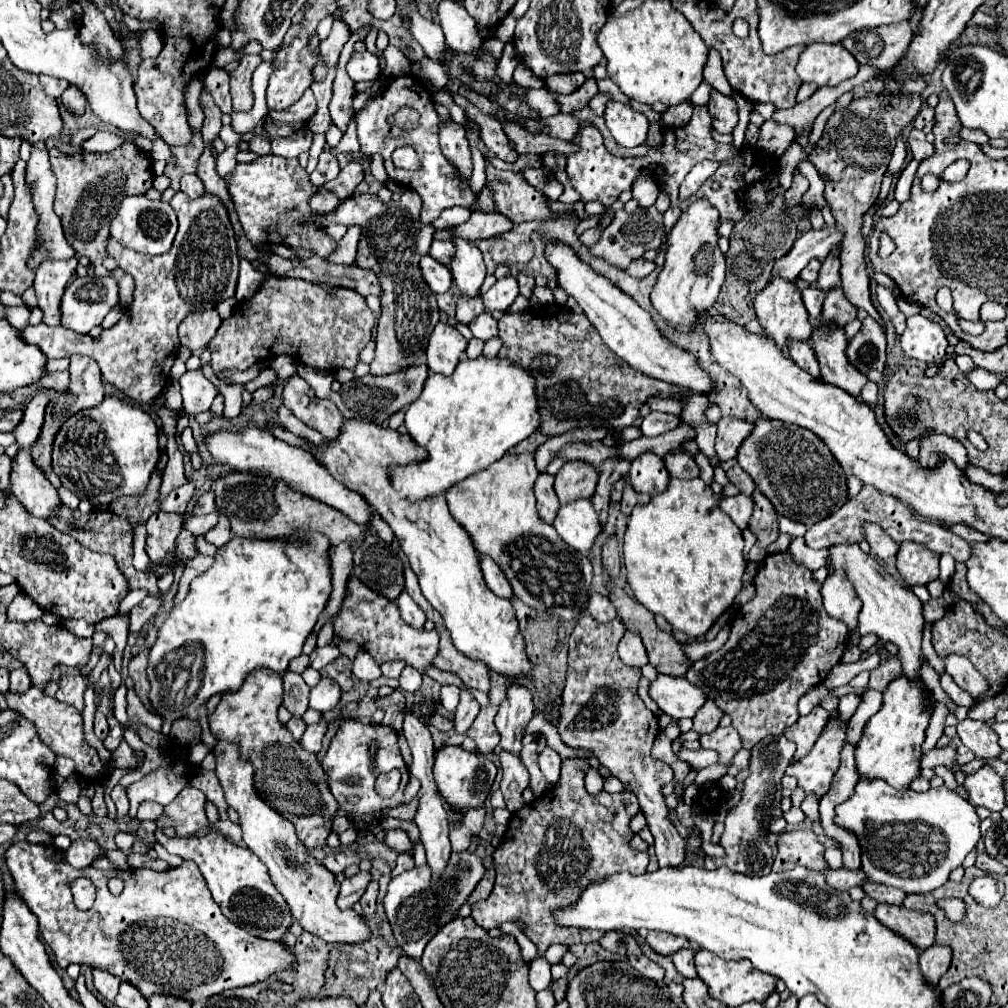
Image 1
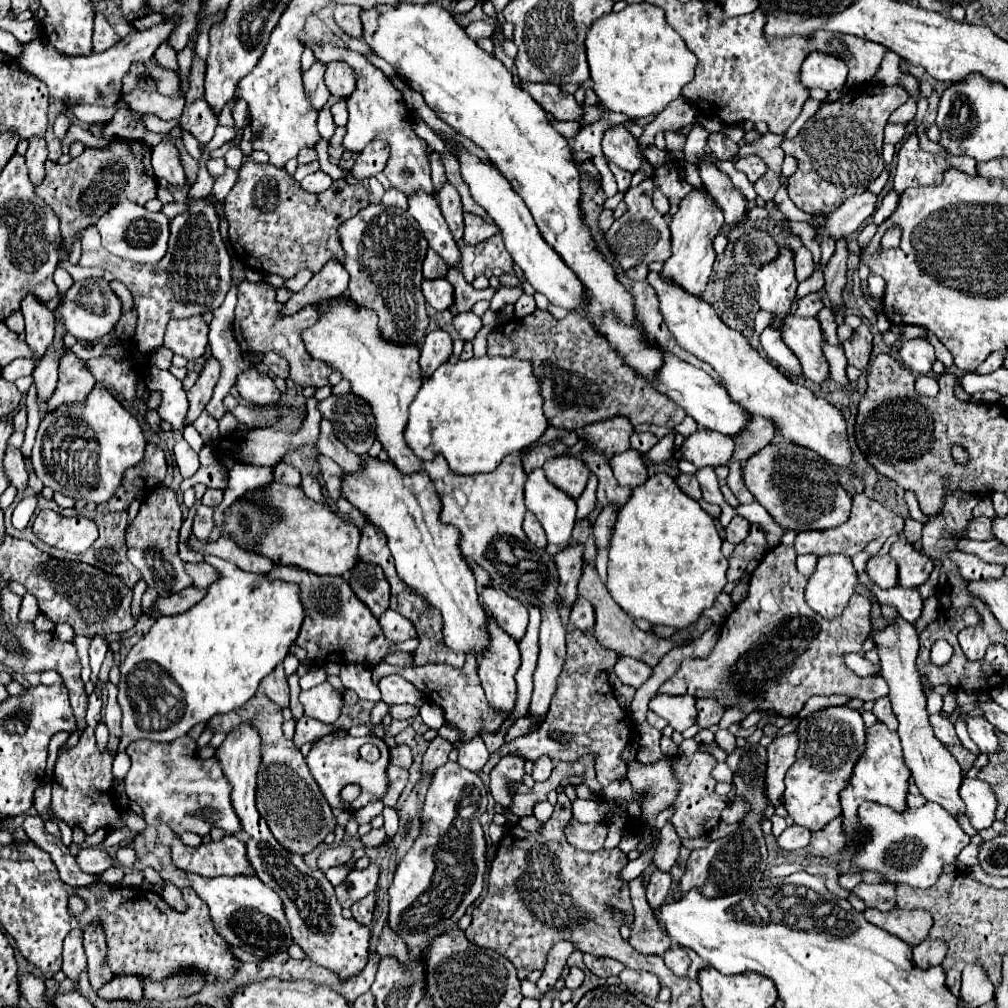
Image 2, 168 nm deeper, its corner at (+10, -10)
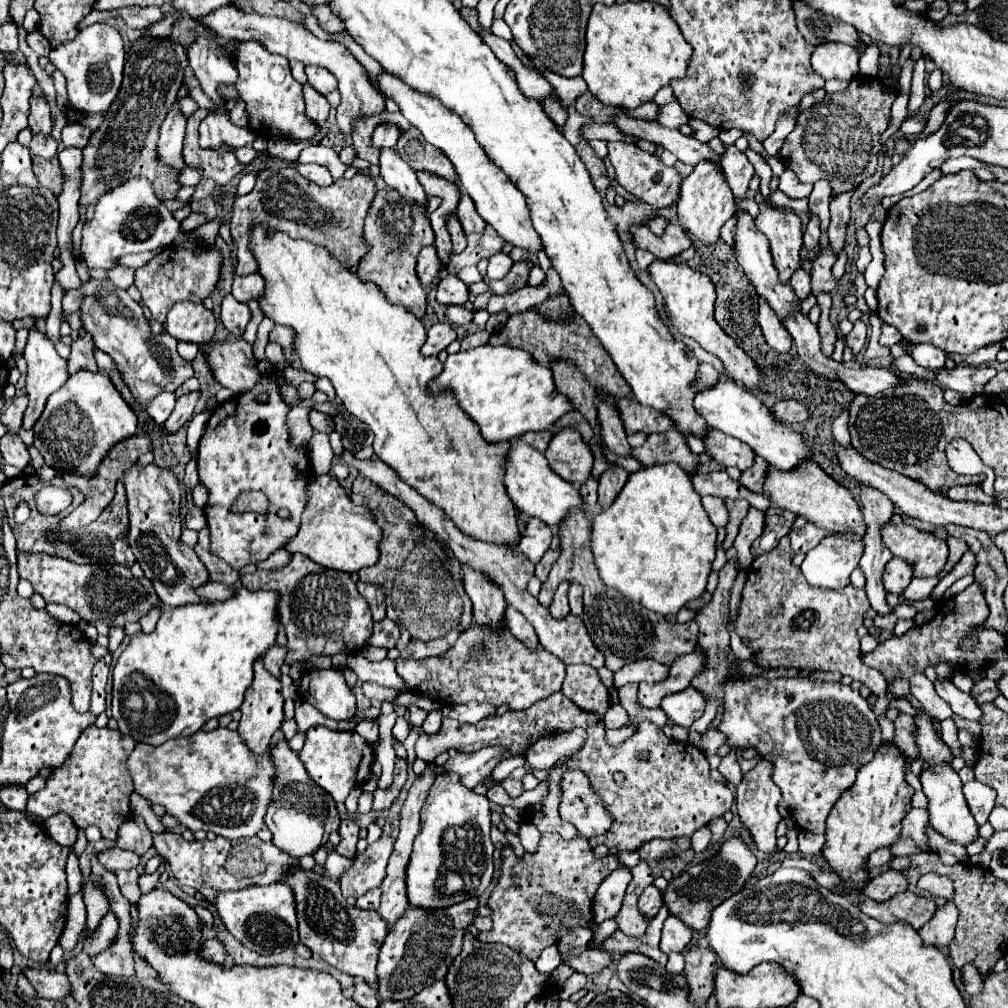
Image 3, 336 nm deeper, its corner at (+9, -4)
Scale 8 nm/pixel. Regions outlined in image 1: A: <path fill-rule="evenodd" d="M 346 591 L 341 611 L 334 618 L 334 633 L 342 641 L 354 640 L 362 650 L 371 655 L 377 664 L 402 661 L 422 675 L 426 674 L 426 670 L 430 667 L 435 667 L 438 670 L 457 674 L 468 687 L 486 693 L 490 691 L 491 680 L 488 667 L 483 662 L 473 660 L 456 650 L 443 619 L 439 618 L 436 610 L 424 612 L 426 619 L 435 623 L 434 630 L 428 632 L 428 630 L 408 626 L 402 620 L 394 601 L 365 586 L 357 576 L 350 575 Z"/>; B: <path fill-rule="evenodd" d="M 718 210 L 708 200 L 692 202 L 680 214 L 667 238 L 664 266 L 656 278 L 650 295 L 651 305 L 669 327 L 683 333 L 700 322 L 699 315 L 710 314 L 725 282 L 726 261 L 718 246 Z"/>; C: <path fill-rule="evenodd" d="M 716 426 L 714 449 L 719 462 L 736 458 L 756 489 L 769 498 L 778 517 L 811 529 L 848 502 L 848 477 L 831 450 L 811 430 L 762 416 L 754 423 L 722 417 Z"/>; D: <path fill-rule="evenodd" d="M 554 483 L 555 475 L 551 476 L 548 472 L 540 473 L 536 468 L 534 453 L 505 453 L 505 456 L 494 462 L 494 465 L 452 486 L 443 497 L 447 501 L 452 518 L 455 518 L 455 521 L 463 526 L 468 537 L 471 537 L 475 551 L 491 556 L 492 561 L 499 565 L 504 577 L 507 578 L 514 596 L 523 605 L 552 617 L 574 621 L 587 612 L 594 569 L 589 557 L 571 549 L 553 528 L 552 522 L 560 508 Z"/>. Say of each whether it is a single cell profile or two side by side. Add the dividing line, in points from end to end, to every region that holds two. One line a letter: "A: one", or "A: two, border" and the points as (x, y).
A: two, border (434, 630), (438, 634), (439, 643), (438, 651), (431, 664), (432, 666)
B: one
C: two, border (752, 423), (750, 431), (737, 447), (736, 457)
D: two, border (539, 472), (533, 484), (535, 506), (538, 514), (551, 524)

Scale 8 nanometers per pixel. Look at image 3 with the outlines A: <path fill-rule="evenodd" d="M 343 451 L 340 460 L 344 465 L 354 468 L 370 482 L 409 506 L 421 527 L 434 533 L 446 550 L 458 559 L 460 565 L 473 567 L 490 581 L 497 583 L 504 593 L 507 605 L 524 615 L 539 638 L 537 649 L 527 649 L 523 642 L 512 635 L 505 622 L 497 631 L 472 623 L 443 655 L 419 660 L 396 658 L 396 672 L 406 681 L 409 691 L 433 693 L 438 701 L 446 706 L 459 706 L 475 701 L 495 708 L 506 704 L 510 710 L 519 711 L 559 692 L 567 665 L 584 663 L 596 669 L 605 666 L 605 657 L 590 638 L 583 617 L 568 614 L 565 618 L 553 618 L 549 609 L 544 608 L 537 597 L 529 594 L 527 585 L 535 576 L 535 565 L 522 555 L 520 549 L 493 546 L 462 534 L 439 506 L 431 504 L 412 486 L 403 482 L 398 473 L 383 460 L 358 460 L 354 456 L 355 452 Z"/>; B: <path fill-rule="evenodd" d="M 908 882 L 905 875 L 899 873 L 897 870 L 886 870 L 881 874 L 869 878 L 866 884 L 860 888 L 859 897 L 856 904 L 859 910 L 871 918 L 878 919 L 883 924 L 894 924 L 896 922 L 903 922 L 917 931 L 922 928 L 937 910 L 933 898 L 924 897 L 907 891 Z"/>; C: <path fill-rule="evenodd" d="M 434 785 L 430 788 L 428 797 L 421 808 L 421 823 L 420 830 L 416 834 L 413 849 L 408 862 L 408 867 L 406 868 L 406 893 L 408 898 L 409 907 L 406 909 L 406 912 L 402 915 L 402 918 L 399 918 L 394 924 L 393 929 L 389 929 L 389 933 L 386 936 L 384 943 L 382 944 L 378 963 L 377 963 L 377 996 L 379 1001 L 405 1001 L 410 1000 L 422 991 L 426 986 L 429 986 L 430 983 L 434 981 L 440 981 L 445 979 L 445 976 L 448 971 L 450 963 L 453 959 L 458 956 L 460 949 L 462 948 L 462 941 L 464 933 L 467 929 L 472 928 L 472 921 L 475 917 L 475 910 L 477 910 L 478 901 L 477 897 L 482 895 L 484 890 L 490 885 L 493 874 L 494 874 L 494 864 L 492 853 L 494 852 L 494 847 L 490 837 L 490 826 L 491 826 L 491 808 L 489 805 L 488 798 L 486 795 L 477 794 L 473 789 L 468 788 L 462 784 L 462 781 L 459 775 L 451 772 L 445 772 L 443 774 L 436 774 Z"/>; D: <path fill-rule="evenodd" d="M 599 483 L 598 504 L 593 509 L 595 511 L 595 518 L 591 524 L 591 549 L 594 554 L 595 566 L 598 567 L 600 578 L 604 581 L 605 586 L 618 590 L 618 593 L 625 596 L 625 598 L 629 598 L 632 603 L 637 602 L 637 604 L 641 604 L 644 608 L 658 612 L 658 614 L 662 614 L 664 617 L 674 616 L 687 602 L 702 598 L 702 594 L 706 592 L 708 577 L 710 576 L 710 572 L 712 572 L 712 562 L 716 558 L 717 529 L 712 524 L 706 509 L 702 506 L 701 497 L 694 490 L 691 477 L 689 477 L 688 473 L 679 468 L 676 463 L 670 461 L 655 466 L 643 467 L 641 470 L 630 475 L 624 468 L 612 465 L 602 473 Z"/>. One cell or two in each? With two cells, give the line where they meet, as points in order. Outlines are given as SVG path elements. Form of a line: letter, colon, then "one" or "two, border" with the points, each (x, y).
A: two, border (539, 645), (548, 649), (567, 664)
B: two, border (906, 891), (896, 893), (882, 901), (872, 899), (861, 892), (859, 893)
C: two, border (476, 898), (467, 897), (463, 901), (433, 910), (409, 907)
D: two, border (629, 475), (608, 507), (595, 512)

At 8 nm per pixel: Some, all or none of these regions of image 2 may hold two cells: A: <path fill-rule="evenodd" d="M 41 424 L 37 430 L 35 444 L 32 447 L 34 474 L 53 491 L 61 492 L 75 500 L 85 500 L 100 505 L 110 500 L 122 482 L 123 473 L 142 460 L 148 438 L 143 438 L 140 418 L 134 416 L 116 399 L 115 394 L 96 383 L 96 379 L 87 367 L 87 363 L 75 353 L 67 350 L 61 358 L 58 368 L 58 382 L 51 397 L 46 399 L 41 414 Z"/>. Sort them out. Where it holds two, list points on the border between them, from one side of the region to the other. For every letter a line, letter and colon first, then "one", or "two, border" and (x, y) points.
A: two, border (96, 383), (82, 400), (63, 403), (56, 408), (44, 410)

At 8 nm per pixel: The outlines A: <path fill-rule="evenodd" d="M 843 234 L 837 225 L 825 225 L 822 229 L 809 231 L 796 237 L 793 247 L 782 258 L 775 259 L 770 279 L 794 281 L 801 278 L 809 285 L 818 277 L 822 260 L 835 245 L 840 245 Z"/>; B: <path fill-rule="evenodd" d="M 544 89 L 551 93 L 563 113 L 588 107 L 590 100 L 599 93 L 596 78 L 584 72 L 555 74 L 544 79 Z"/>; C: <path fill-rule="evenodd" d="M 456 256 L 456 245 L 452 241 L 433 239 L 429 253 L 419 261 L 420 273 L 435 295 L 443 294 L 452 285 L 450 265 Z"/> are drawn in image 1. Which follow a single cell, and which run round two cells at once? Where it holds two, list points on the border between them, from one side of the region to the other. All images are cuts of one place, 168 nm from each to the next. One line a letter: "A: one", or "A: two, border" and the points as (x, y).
A: two, border (821, 260), (813, 258), (798, 273), (798, 276)
B: two, border (587, 74), (584, 81), (568, 93), (555, 91), (545, 85)
C: two, border (427, 253), (438, 261), (449, 267)

